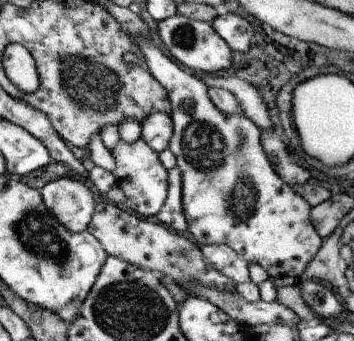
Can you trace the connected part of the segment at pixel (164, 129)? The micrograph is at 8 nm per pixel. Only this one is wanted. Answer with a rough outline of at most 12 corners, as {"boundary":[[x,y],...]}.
{"boundary":[[156,111],[140,122],[141,137],[160,153],[169,147],[173,121]]}

